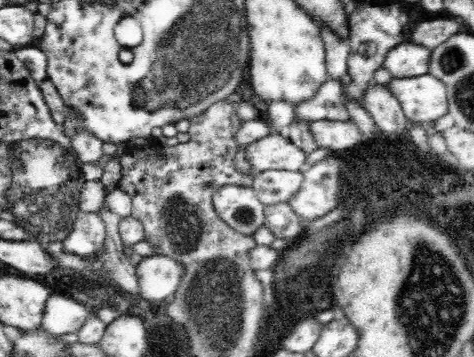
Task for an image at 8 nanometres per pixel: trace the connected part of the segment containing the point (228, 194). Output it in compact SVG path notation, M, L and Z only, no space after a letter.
M227 184L212 196L214 211L237 232L253 233L265 224L264 204L252 187Z

